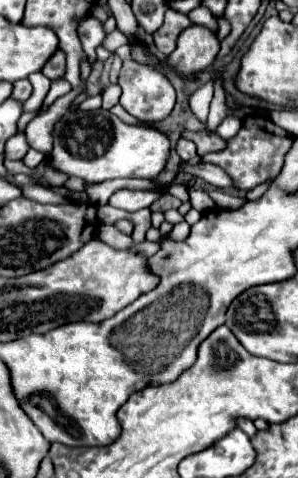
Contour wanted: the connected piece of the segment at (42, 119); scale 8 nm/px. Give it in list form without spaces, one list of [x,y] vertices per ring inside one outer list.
[[[87,61],[81,62],[81,77],[84,85],[77,89],[72,89],[69,93],[58,98],[47,110],[38,115],[27,124],[25,129],[26,138],[29,146],[36,149],[46,156],[50,155],[53,147],[53,130],[55,124],[61,119],[68,110],[70,103],[86,89],[86,81],[91,73],[91,65]]]

